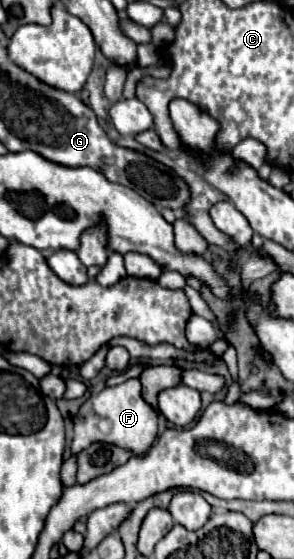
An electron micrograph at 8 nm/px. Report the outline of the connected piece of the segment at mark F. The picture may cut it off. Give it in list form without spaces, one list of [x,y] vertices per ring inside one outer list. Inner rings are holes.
[[[129,378],[119,386],[105,388],[99,394],[89,396],[79,408],[79,414],[73,418],[75,438],[71,444],[71,458],[65,460],[61,468],[63,486],[70,486],[76,482],[77,454],[93,442],[109,442],[121,448],[129,448],[135,454],[143,454],[157,436],[157,418],[159,410],[155,406],[147,406],[141,394],[139,378]]]

